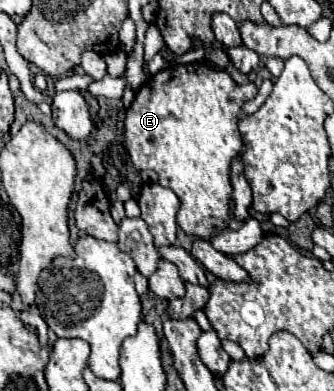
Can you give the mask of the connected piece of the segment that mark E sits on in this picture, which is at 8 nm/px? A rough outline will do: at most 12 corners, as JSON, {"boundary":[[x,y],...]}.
{"boundary":[[170,66],[136,92],[124,136],[136,170],[214,238],[232,212],[238,120],[256,84]]}

